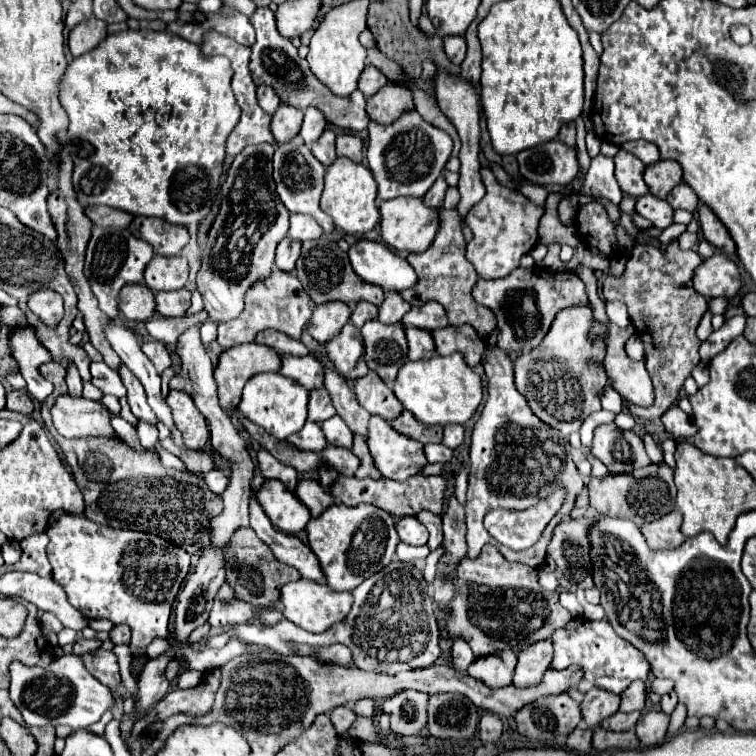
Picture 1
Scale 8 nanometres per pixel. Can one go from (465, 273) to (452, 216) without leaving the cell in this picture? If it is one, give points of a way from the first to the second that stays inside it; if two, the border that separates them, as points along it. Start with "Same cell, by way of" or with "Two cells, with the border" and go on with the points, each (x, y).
Same cell, by way of (464, 271)

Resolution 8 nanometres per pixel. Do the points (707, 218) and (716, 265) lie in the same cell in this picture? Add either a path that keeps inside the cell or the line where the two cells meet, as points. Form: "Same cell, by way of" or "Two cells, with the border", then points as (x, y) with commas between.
Two cells, with the border (716, 250), (720, 250), (722, 253), (728, 255), (728, 257), (736, 259)

